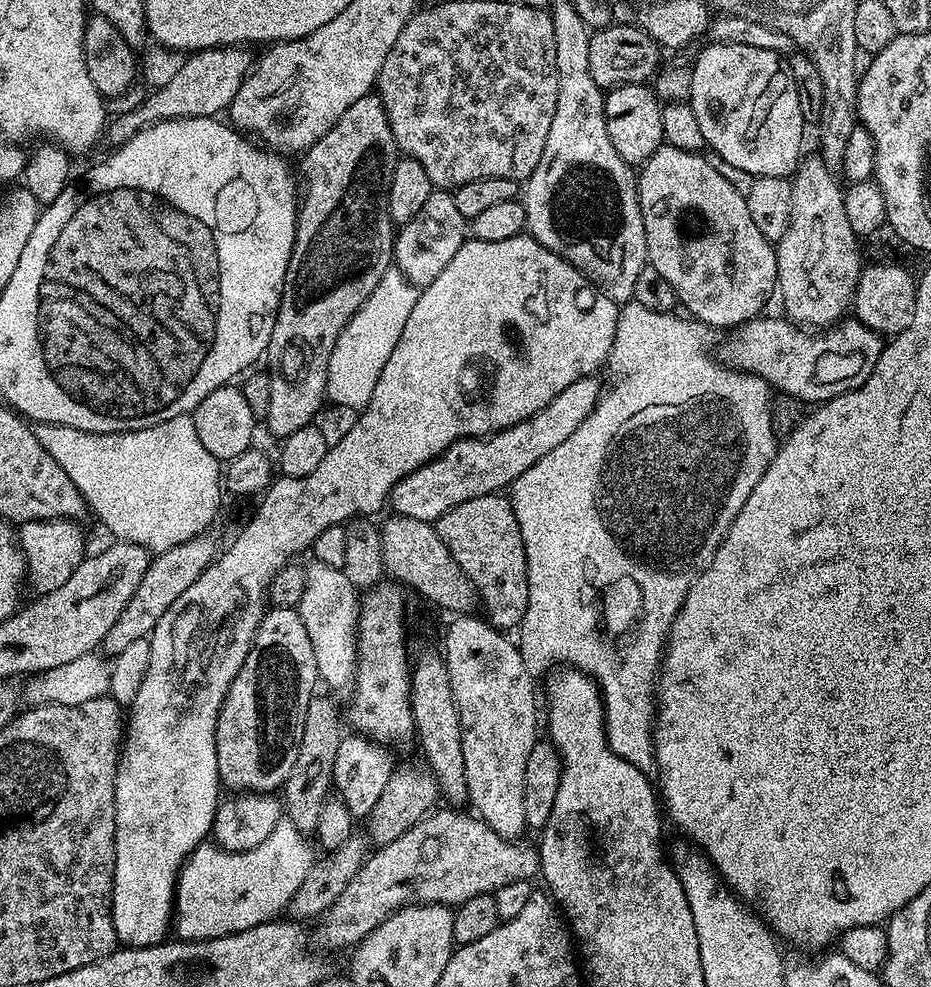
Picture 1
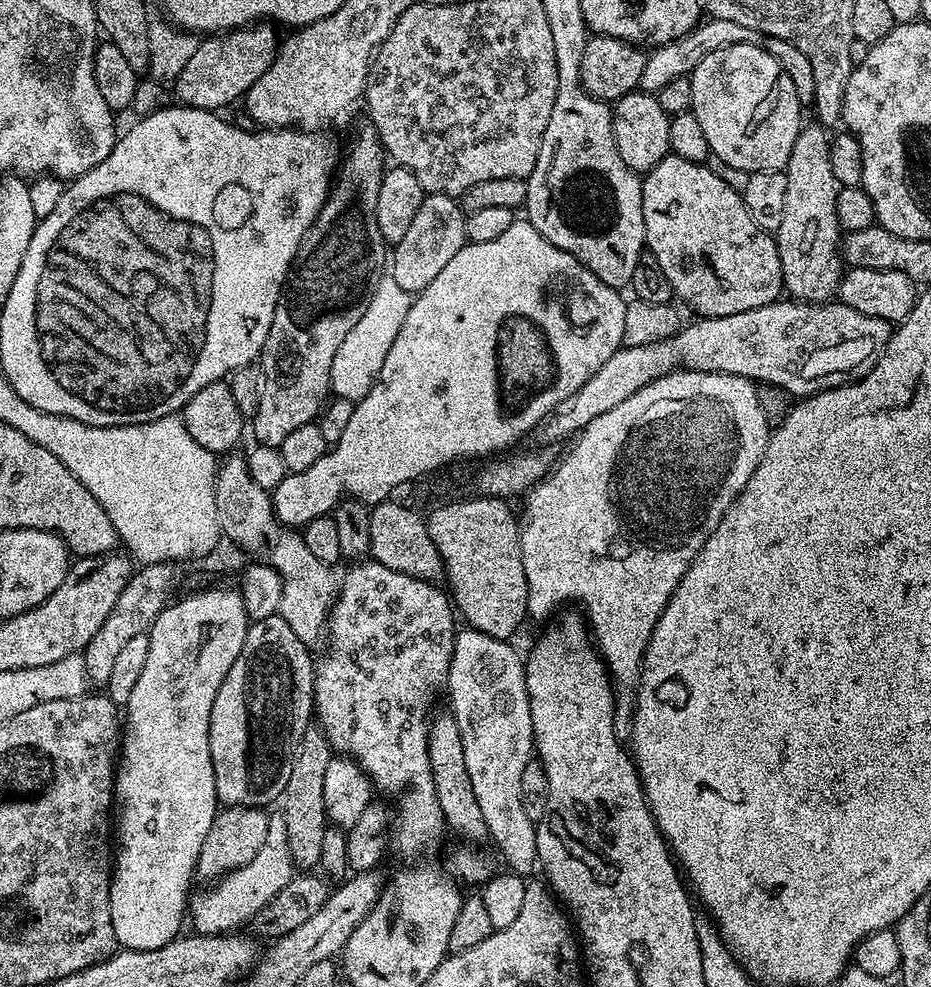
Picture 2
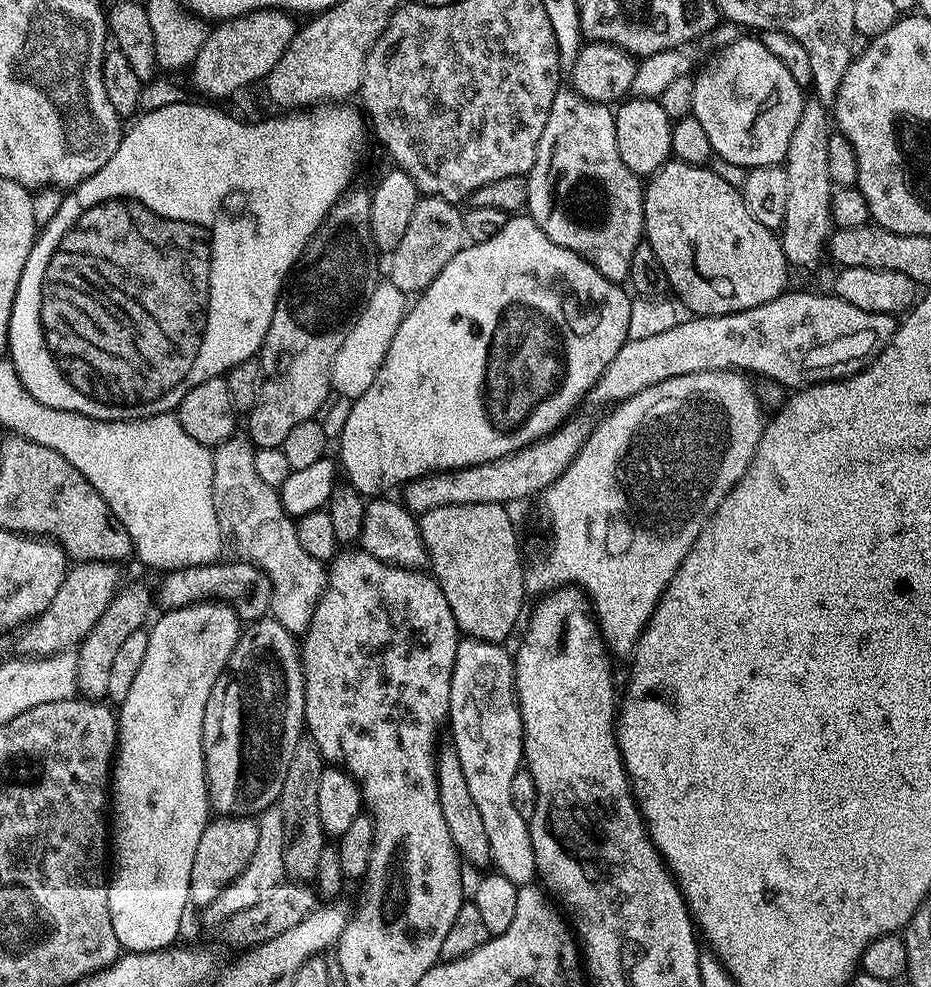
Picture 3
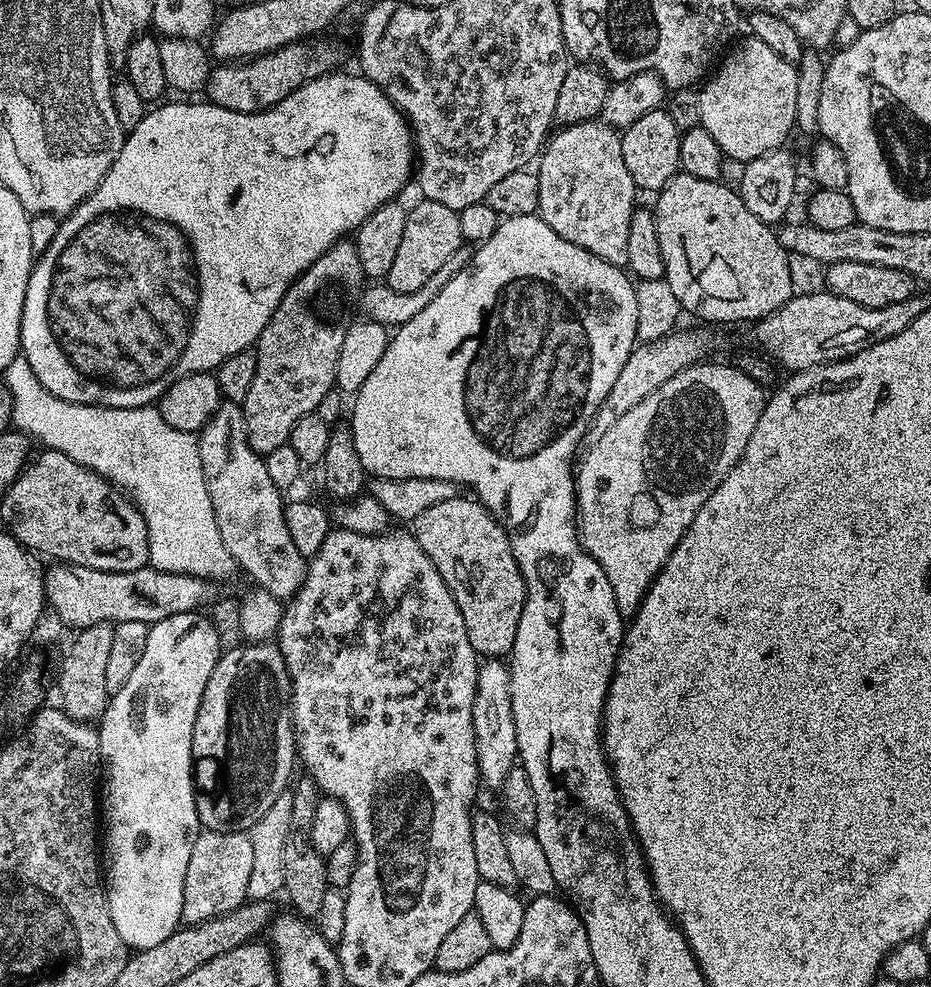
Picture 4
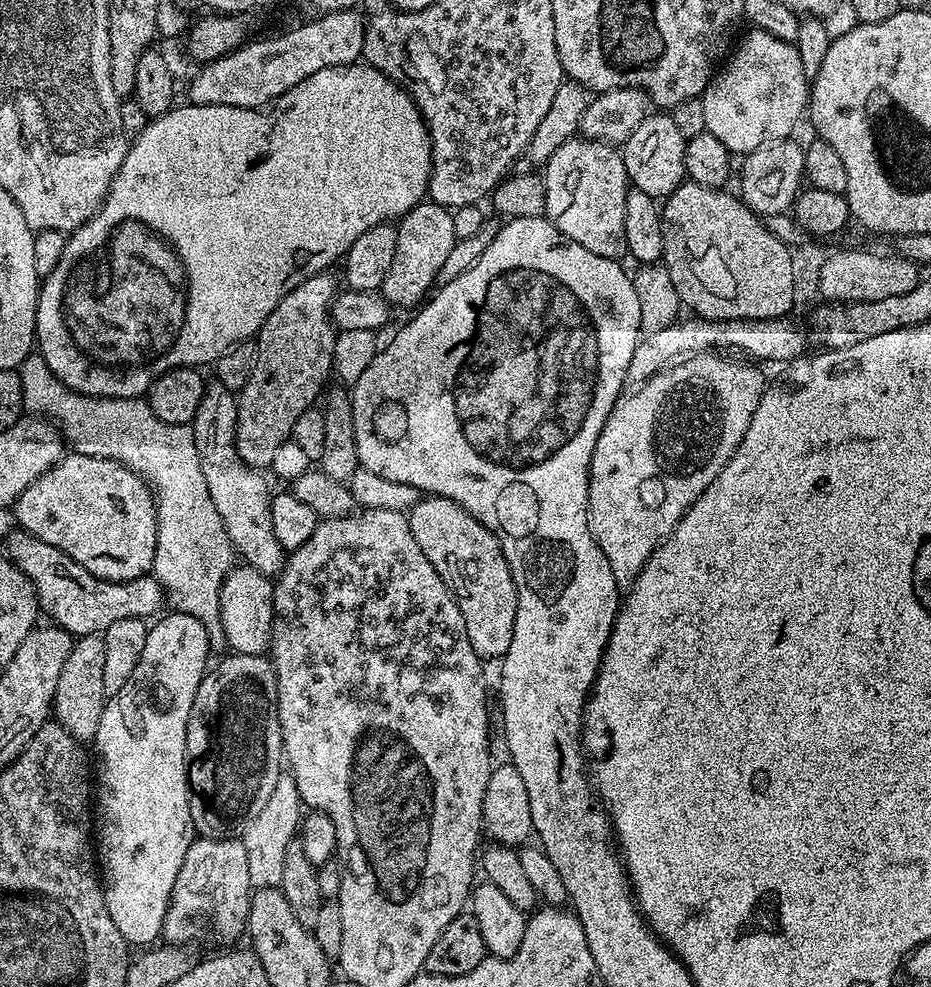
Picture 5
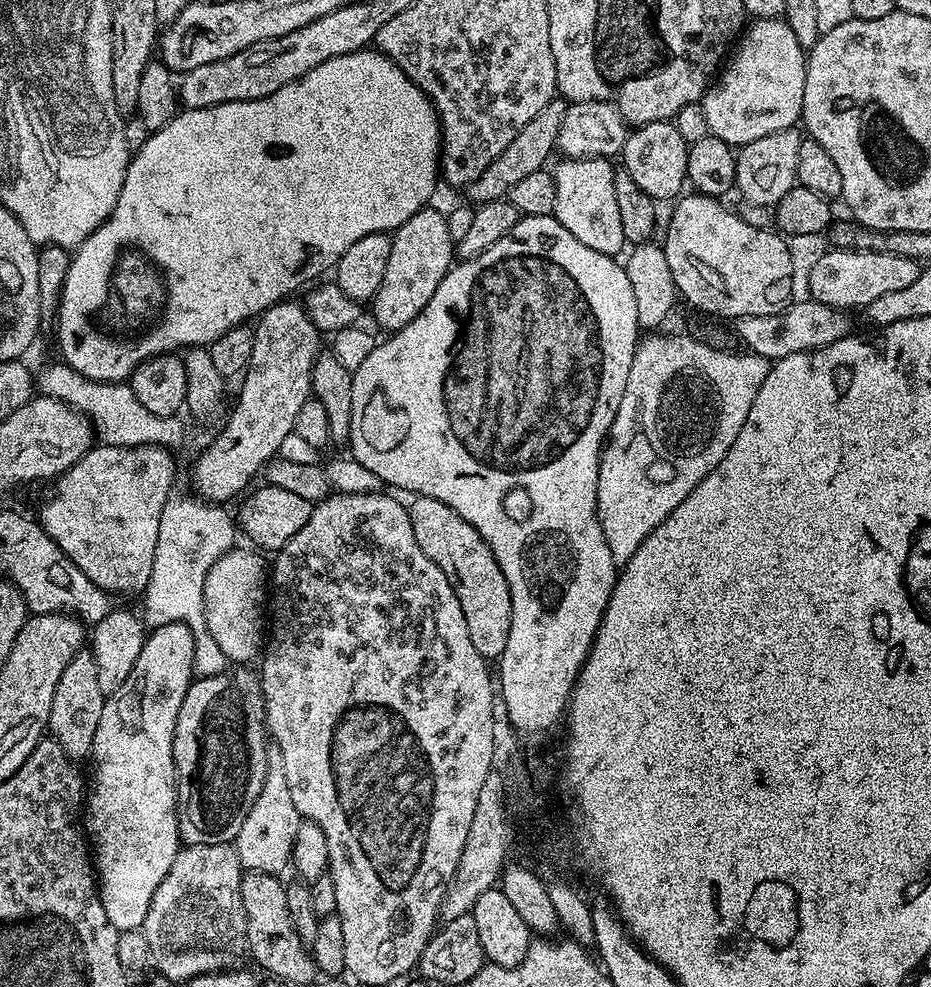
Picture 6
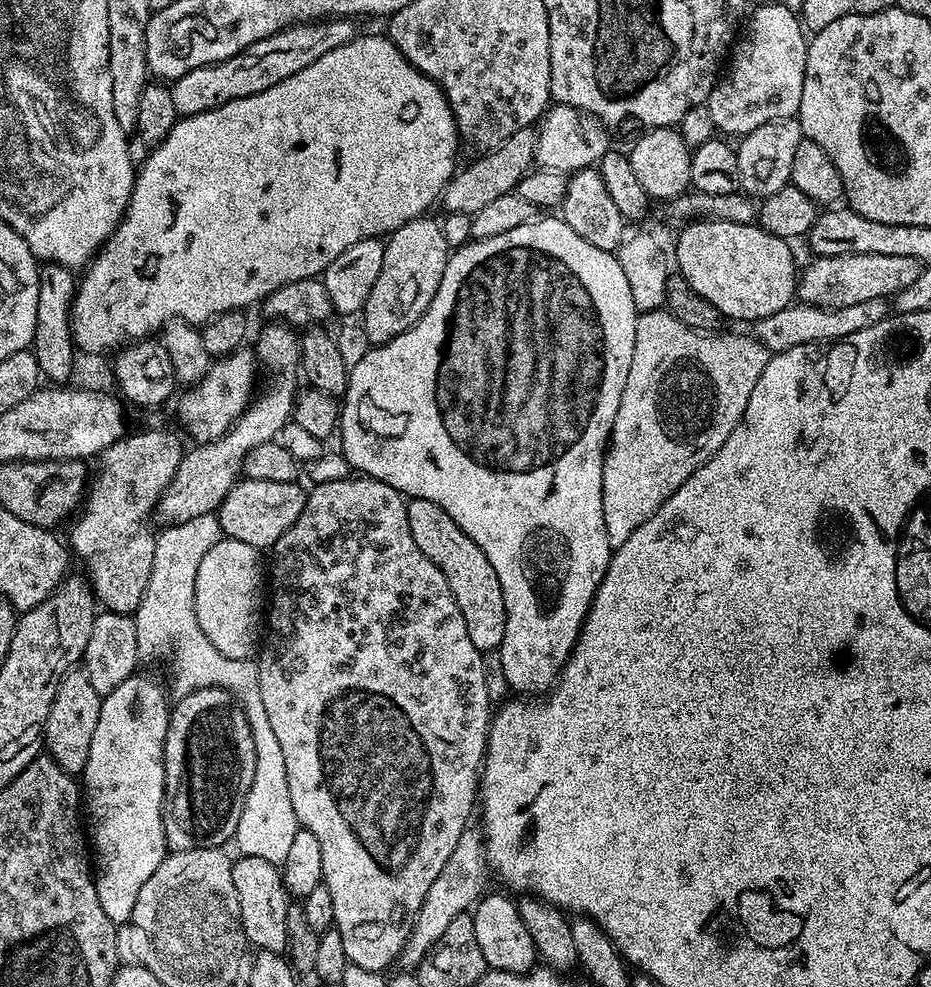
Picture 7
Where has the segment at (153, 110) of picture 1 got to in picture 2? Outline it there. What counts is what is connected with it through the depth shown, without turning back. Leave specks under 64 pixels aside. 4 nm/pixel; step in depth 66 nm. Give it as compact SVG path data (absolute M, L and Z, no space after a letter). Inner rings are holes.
M257 22L201 39L197 50L174 81L174 96L180 99L177 101L190 108L224 110L220 108L247 96L250 86L254 86L254 82L258 82L274 62L276 49L282 43L272 28L275 27L271 23Z

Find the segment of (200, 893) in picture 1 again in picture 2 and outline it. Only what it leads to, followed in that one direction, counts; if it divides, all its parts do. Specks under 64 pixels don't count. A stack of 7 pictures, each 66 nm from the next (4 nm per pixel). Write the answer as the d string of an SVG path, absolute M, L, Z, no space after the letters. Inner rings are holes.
M272 814L268 817L266 842L262 850L254 854L246 866L228 873L215 885L213 892L191 901L190 924L201 936L218 936L231 933L239 924L247 925L267 903L278 894L294 877L294 865L290 858L290 846L286 842L286 822L283 815ZM220 884L220 885L219 885ZM196 900L196 901L195 901Z

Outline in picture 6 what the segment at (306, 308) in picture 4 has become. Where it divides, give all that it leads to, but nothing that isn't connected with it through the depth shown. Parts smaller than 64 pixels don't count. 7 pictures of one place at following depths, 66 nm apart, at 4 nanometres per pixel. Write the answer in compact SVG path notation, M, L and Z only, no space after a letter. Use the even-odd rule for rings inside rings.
M281 302L270 306L255 321L253 327L253 349L247 368L239 381L240 393L236 396L236 405L227 413L223 421L224 429L212 440L209 448L200 452L200 457L192 464L192 484L196 487L195 495L205 502L217 506L223 505L224 500L239 497L245 491L244 487L255 476L259 477L265 464L279 453L286 434L296 431L298 410L312 396L312 367L317 356L322 351L320 339L322 333L316 328L315 322L308 316L303 303Z

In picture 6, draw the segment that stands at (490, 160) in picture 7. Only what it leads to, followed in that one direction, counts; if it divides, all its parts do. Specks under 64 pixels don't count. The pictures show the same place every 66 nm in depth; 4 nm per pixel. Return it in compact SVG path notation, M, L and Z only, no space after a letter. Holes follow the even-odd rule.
M557 98L543 108L538 114L538 118L526 122L526 126L522 126L518 138L514 138L514 142L510 142L510 146L506 150L502 150L502 154L498 154L498 158L494 158L494 162L490 162L490 166L486 166L484 173L473 184L468 185L466 195L473 200L469 201L473 205L479 206L491 200L505 199L509 190L519 180L541 171L547 165L544 163L551 158L552 152L554 156L557 151L558 130L562 126L562 118L567 110L568 104L563 99Z

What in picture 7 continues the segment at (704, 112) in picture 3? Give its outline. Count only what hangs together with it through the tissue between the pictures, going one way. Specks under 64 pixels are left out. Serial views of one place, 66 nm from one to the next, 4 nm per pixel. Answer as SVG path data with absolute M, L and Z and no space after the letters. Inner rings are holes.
M784 3L764 4L753 12L751 9L746 27L730 52L732 69L728 77L726 72L713 86L706 101L717 133L743 138L758 130L758 126L766 126L766 122L790 120L799 113L802 78L806 78L808 41L801 17Z

